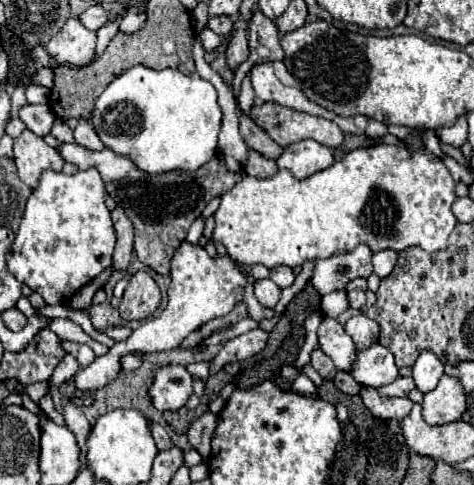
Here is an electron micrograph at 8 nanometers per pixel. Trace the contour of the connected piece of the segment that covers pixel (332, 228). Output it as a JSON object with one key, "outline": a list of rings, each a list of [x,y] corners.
{"outline":[[[378,144],[378,146],[372,146],[372,148],[358,148],[358,150],[352,150],[350,154],[346,154],[342,160],[334,162],[330,168],[326,170],[320,170],[304,180],[296,180],[288,170],[280,170],[276,176],[272,178],[252,178],[252,176],[244,176],[232,190],[228,190],[226,194],[222,194],[222,202],[220,202],[220,208],[216,210],[214,218],[216,218],[216,228],[214,228],[214,242],[218,244],[224,244],[224,248],[228,250],[228,254],[236,260],[236,262],[242,262],[242,264],[264,264],[266,268],[274,268],[274,266],[302,266],[302,262],[306,260],[318,260],[318,258],[328,258],[332,254],[338,254],[338,252],[350,252],[354,250],[358,244],[368,244],[372,252],[378,252],[378,250],[396,250],[396,252],[402,252],[410,246],[420,246],[424,248],[426,252],[436,252],[436,250],[442,250],[446,248],[446,238],[448,234],[454,230],[456,226],[456,218],[450,210],[452,202],[454,202],[456,194],[454,194],[454,178],[450,176],[448,168],[444,166],[444,162],[440,162],[432,152],[424,150],[424,152],[414,152],[410,154],[406,148],[402,146],[386,146],[386,144]]]}

